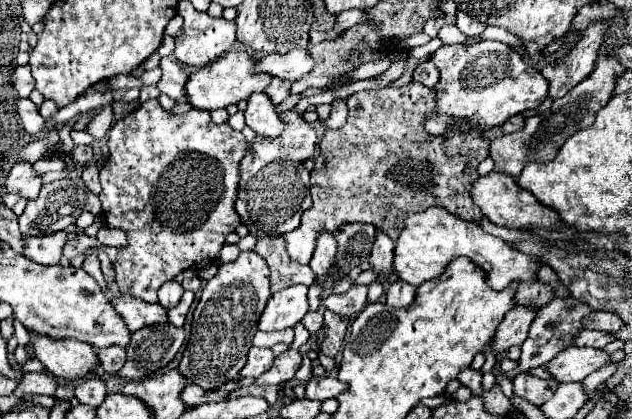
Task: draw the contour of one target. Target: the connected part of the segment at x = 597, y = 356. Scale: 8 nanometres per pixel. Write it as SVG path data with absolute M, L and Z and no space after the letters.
M566 348L560 352L552 362L546 364L546 368L554 374L558 382L582 382L588 374L608 366L612 360L612 354L598 348Z

